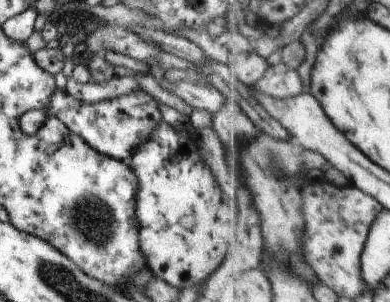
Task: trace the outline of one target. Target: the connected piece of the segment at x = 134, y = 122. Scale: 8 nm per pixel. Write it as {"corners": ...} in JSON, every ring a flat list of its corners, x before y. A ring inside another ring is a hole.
{"corners":[[57,89,46,111,31,110,21,116,20,129,27,136,33,136,42,127,45,119,52,116,58,118,73,135,81,137,94,151,126,162,131,159,136,148,148,140,158,123,163,120,158,103,159,101,151,95,141,91,108,101,85,104,75,100,66,91]]}

